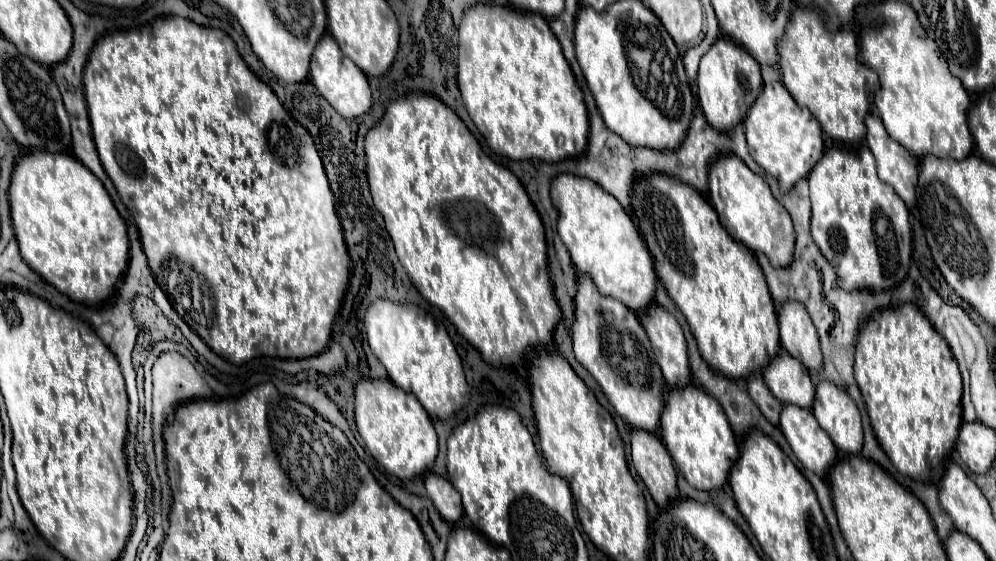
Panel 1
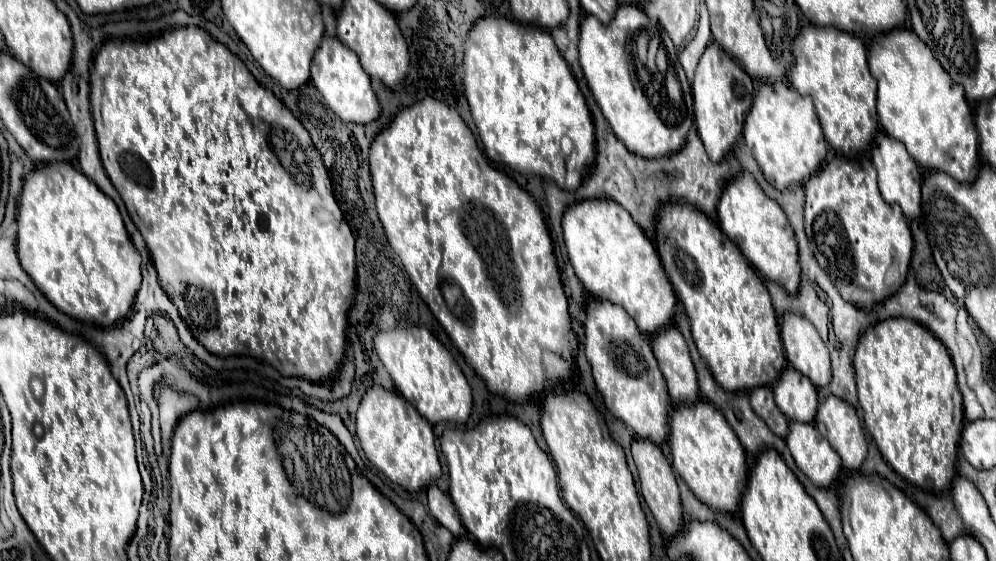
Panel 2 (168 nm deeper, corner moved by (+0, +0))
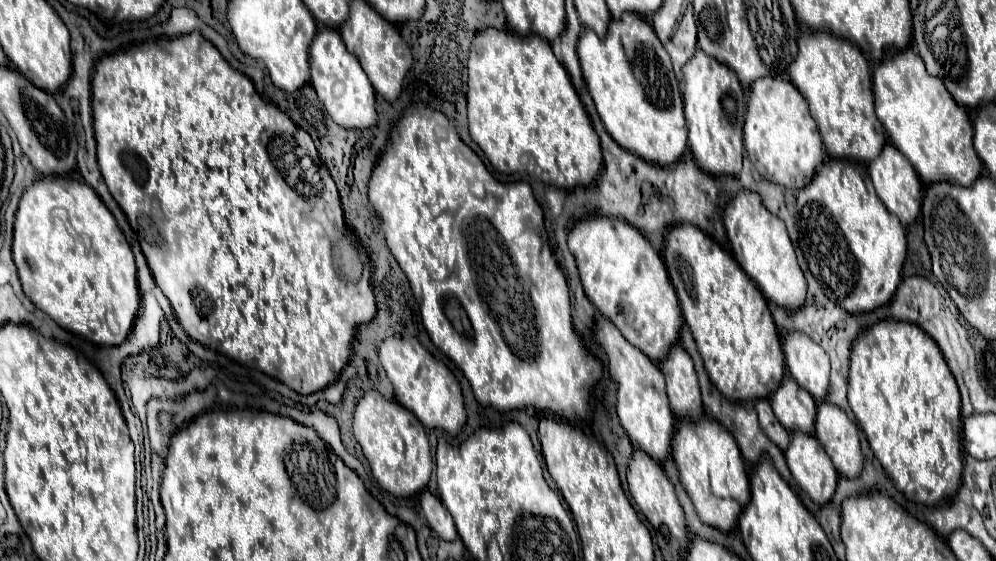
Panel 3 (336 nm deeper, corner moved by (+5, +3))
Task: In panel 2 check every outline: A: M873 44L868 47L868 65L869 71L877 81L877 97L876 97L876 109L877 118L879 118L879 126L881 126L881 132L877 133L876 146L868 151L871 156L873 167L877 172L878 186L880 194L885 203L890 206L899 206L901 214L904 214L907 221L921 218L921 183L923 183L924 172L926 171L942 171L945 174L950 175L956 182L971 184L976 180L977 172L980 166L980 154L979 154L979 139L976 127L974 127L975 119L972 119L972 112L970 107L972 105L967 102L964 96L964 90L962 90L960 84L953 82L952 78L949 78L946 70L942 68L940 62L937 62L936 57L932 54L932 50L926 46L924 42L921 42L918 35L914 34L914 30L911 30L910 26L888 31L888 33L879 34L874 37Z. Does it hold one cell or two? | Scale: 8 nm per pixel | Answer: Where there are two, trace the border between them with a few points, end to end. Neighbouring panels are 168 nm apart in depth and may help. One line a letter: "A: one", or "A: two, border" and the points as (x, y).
A: two, border (881, 131), (899, 141), (924, 171)

